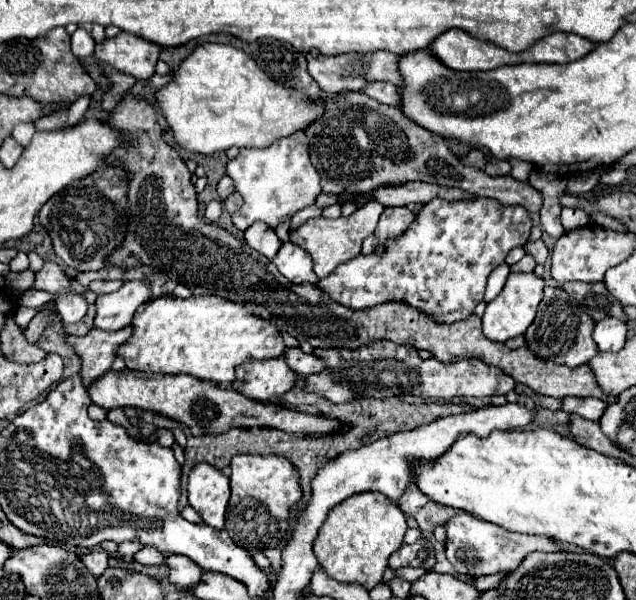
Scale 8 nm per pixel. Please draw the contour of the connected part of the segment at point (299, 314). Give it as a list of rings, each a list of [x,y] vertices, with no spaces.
[[[126,96],[114,108],[114,112],[108,116],[108,120],[112,122],[114,128],[122,128],[126,132],[144,132],[142,136],[128,134],[130,142],[136,142],[134,150],[124,148],[124,150],[118,150],[114,154],[114,158],[122,160],[128,166],[126,170],[130,174],[130,192],[128,192],[130,224],[128,224],[124,244],[108,258],[108,264],[116,264],[116,266],[124,266],[124,268],[136,268],[140,264],[148,264],[148,266],[160,268],[160,270],[168,272],[168,276],[172,276],[172,280],[188,286],[194,294],[198,294],[198,296],[200,294],[214,294],[214,296],[220,296],[220,298],[230,298],[236,304],[248,306],[248,312],[252,312],[254,316],[260,316],[262,320],[274,322],[274,326],[278,326],[280,332],[288,332],[296,340],[310,342],[314,348],[358,348],[362,344],[372,342],[372,340],[386,338],[386,340],[392,340],[392,342],[398,342],[398,344],[414,346],[418,350],[428,350],[440,362],[458,362],[458,360],[464,360],[464,358],[478,358],[478,360],[486,362],[488,366],[496,366],[496,368],[504,370],[504,374],[508,374],[516,382],[532,388],[536,394],[554,396],[554,398],[594,396],[594,398],[602,398],[604,402],[614,402],[616,400],[616,396],[606,396],[598,388],[598,384],[594,380],[594,374],[588,366],[578,366],[578,368],[572,370],[568,366],[558,366],[554,362],[544,362],[544,360],[536,358],[526,346],[518,348],[518,350],[510,350],[504,344],[488,340],[482,334],[482,320],[476,314],[470,314],[468,318],[464,318],[460,322],[452,322],[452,324],[444,322],[442,326],[438,326],[438,322],[430,322],[430,318],[422,318],[422,314],[418,314],[418,310],[410,310],[410,306],[402,306],[398,302],[388,302],[388,304],[376,306],[374,310],[354,310],[352,312],[350,308],[346,308],[338,302],[326,302],[326,294],[324,292],[318,294],[318,286],[288,282],[266,256],[250,250],[250,246],[248,246],[248,252],[232,252],[236,248],[242,248],[242,242],[238,238],[234,238],[232,234],[228,234],[226,230],[218,228],[216,224],[204,224],[198,218],[196,190],[190,182],[190,172],[188,172],[184,160],[180,158],[180,154],[174,148],[166,146],[166,142],[162,140],[162,130],[156,122],[154,106],[150,102]]]

